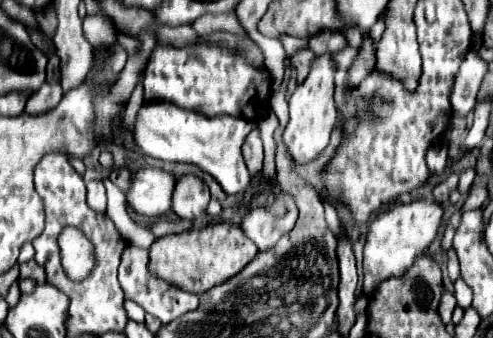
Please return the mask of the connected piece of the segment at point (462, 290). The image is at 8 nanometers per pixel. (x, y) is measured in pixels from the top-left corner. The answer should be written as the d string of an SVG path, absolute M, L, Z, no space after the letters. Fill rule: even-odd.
M458 278L458 282L454 284L454 296L456 296L456 300L458 300L458 308L462 308L462 310L468 310L468 308L470 308L472 290L464 284L462 278Z

